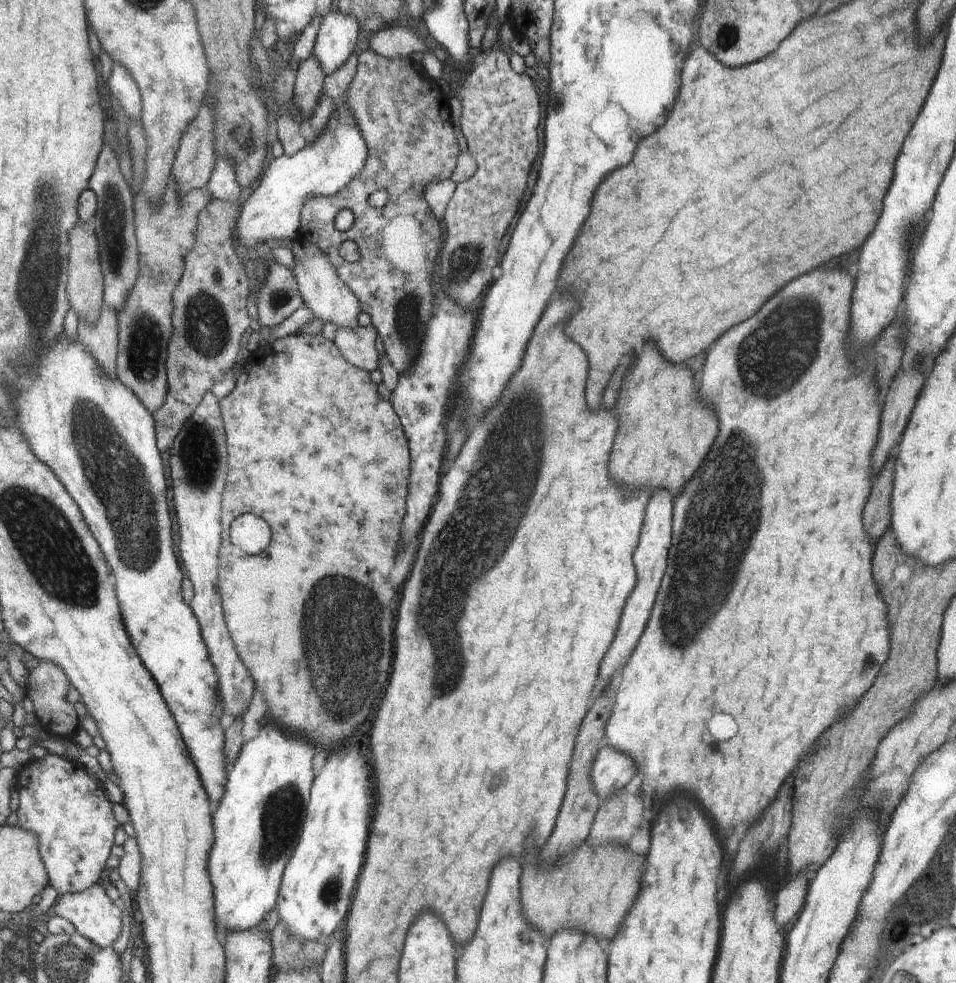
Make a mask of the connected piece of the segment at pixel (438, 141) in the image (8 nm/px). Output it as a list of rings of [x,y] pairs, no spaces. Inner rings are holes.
[[[368,48],[357,59],[357,72],[346,91],[345,103],[361,129],[365,143],[370,144],[370,160],[366,159],[361,175],[344,191],[333,197],[310,197],[305,202],[296,239],[304,244],[314,243],[327,254],[342,280],[357,295],[362,311],[370,316],[371,324],[383,340],[385,353],[400,374],[417,364],[420,341],[432,316],[432,268],[436,266],[436,258],[442,248],[442,232],[426,202],[425,190],[430,183],[452,176],[458,146],[442,88],[437,80],[418,74],[412,68],[411,57],[382,58]],[[376,190],[384,190],[388,194],[388,202],[381,208],[374,208],[368,203],[368,197]],[[342,208],[349,208],[355,216],[354,226],[345,232],[338,231],[334,225],[334,218]],[[345,240],[352,240],[358,245],[361,254],[358,262],[349,263],[340,256],[338,248]]]

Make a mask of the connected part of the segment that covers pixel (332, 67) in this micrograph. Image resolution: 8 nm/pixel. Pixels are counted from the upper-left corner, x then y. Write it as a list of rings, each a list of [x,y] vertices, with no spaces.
[[[339,9],[336,13],[330,11],[324,16],[311,51],[323,75],[334,74],[352,56],[358,44],[360,30],[357,20],[354,17],[343,15]]]

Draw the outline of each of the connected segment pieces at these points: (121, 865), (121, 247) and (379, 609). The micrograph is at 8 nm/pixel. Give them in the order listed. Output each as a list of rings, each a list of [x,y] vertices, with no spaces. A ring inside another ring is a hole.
[[[128,836],[121,845],[123,855],[117,864],[120,880],[130,893],[136,894],[142,886],[142,851],[138,848],[137,840]]]
[[[107,143],[101,148],[96,170],[89,180],[89,188],[94,191],[98,203],[90,223],[97,236],[99,260],[104,272],[104,302],[114,307],[117,312],[123,307],[124,299],[138,276],[138,248],[132,226],[132,191],[128,188],[124,176],[120,174],[118,158]]]
[[[320,333],[288,335],[264,347],[252,348],[250,357],[237,376],[233,390],[219,399],[219,407],[228,444],[228,476],[222,491],[222,546],[218,588],[222,596],[224,616],[226,621],[230,622],[230,634],[234,644],[238,644],[238,652],[242,652],[242,660],[246,668],[249,668],[253,680],[258,680],[258,688],[264,688],[266,692],[264,698],[268,702],[270,716],[280,726],[298,730],[318,744],[340,744],[348,740],[354,734],[354,730],[368,718],[374,700],[382,698],[382,686],[388,684],[390,676],[394,652],[394,612],[390,608],[390,602],[394,598],[394,586],[390,584],[388,576],[394,566],[394,550],[400,538],[400,526],[408,510],[408,478],[412,474],[412,456],[401,419],[394,414],[393,404],[378,394],[378,385],[372,382],[370,373],[350,364],[338,347]],[[244,512],[252,512],[268,522],[272,530],[272,542],[268,552],[250,556],[230,544],[230,522]]]

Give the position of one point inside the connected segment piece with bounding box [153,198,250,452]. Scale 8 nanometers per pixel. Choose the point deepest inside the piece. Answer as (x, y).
(209, 316)

